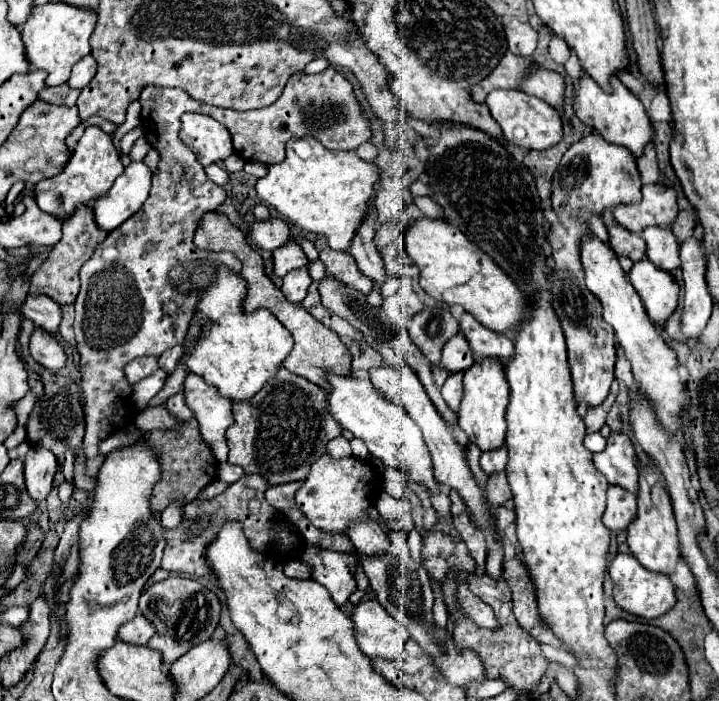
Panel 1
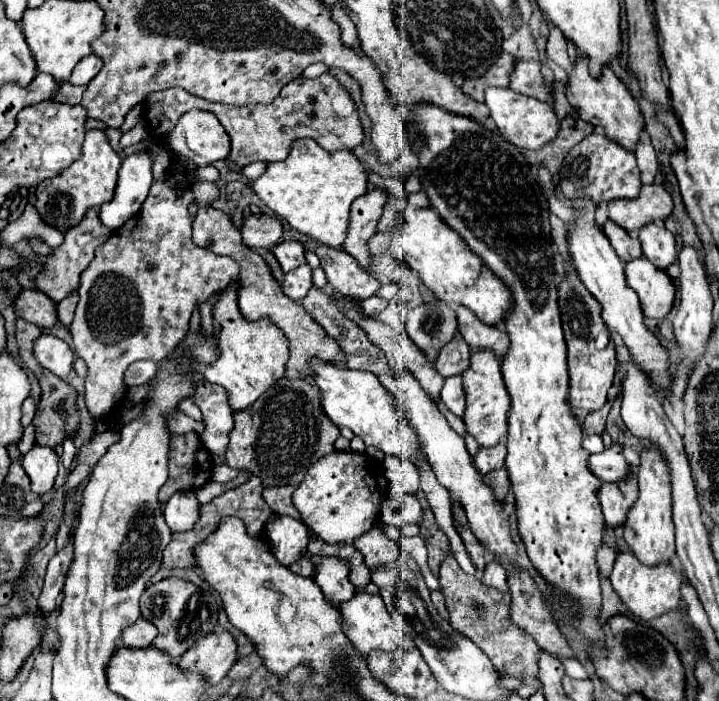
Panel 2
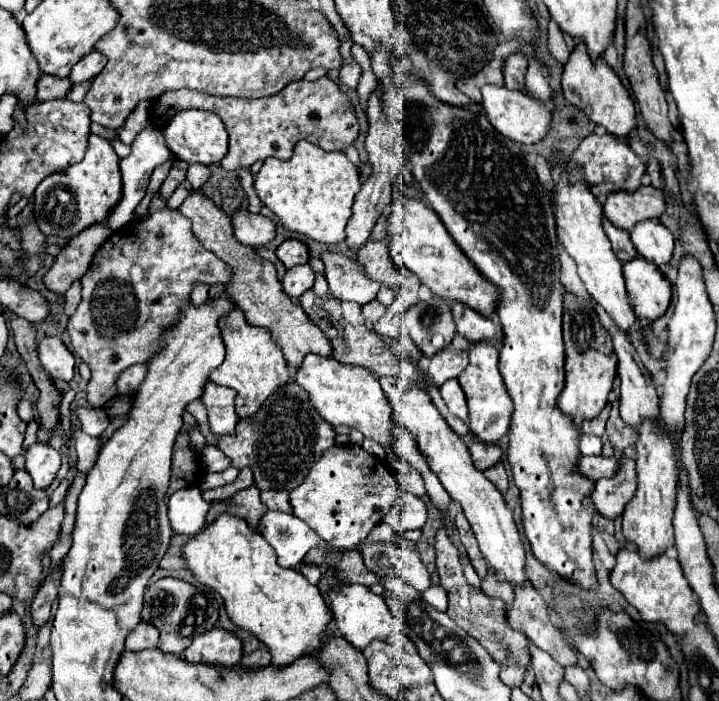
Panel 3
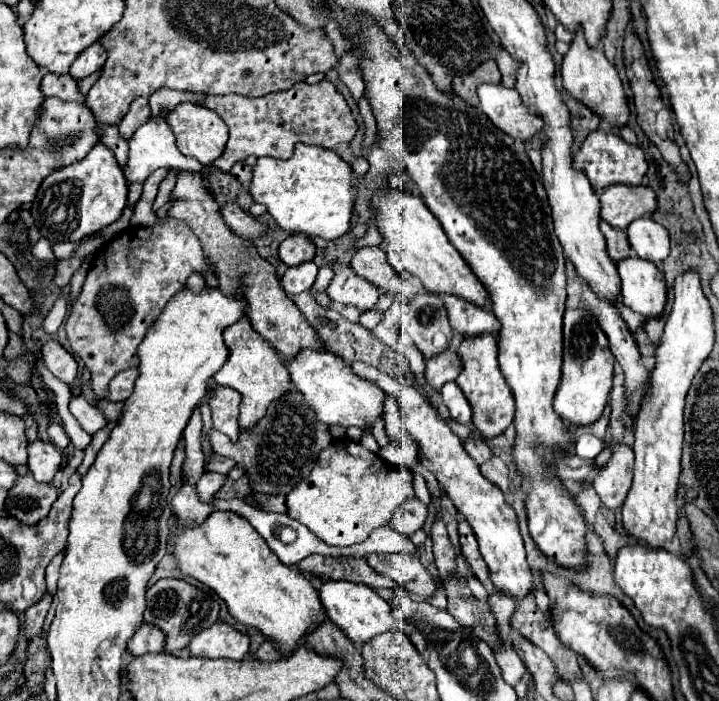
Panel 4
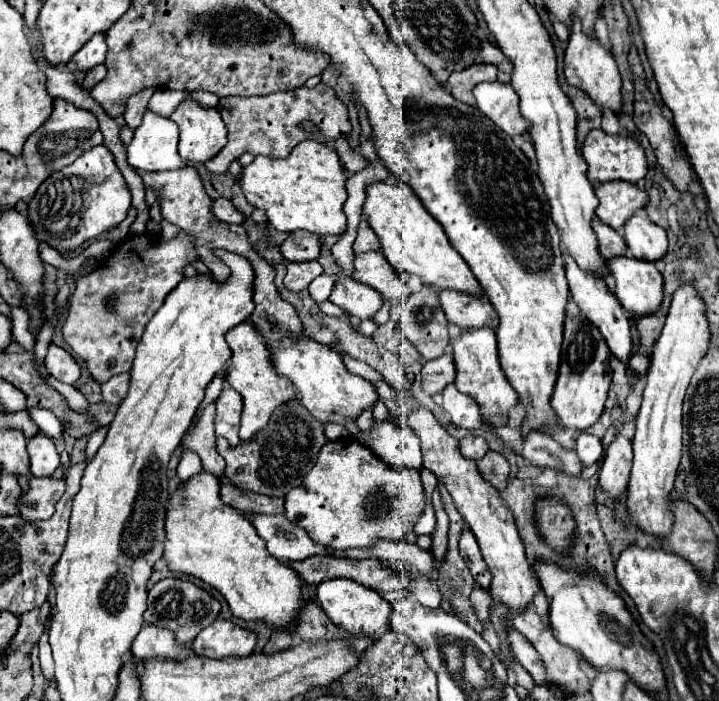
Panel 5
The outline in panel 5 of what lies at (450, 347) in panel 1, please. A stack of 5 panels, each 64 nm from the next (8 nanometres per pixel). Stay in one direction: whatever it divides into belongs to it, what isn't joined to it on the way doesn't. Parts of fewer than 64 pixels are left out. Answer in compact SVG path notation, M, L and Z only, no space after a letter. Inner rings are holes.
M440 356L422 366L422 390L430 396L442 392L450 382L454 382L456 368L452 356Z

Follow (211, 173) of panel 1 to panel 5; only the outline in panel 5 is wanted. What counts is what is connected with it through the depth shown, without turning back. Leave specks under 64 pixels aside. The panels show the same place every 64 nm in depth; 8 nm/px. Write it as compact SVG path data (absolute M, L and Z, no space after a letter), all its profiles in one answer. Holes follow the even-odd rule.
M146 108L142 124L134 130L134 140L128 146L128 164L144 172L176 170L186 166L176 150L178 128L176 124Z

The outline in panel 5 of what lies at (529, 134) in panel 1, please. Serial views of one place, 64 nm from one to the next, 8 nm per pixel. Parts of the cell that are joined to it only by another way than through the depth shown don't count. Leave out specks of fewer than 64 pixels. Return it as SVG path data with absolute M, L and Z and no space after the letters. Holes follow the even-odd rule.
M498 80L482 82L474 88L474 98L476 108L510 136L528 130L528 124L524 124L524 118L518 112L518 96L510 84L500 84Z

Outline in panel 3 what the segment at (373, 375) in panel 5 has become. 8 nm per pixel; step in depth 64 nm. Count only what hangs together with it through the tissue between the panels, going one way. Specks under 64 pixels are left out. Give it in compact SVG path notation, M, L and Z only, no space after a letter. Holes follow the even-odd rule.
M380 376L380 384L382 384L382 390L388 394L398 420L414 436L418 450L426 458L430 470L438 476L440 484L450 494L450 498L462 506L464 516L468 518L468 522L476 534L480 552L486 558L490 570L498 576L508 578L508 582L514 588L524 586L524 582L526 582L524 546L522 546L518 528L514 524L514 514L506 506L502 492L474 466L464 440L446 424L442 414L432 404L430 396L424 390L420 390L416 386L416 382L404 380L398 376Z

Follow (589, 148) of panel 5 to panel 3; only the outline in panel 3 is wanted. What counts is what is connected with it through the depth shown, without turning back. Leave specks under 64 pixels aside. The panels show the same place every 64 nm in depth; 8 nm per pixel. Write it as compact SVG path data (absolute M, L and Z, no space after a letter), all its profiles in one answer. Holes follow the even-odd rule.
M594 132L580 144L580 148L576 148L572 158L568 160L568 172L572 172L572 176L580 180L588 180L590 192L594 196L606 196L608 192L616 190L634 192L640 186L640 178L646 172L646 166L642 164L640 156L628 144L624 144L622 138L608 132L606 134Z

